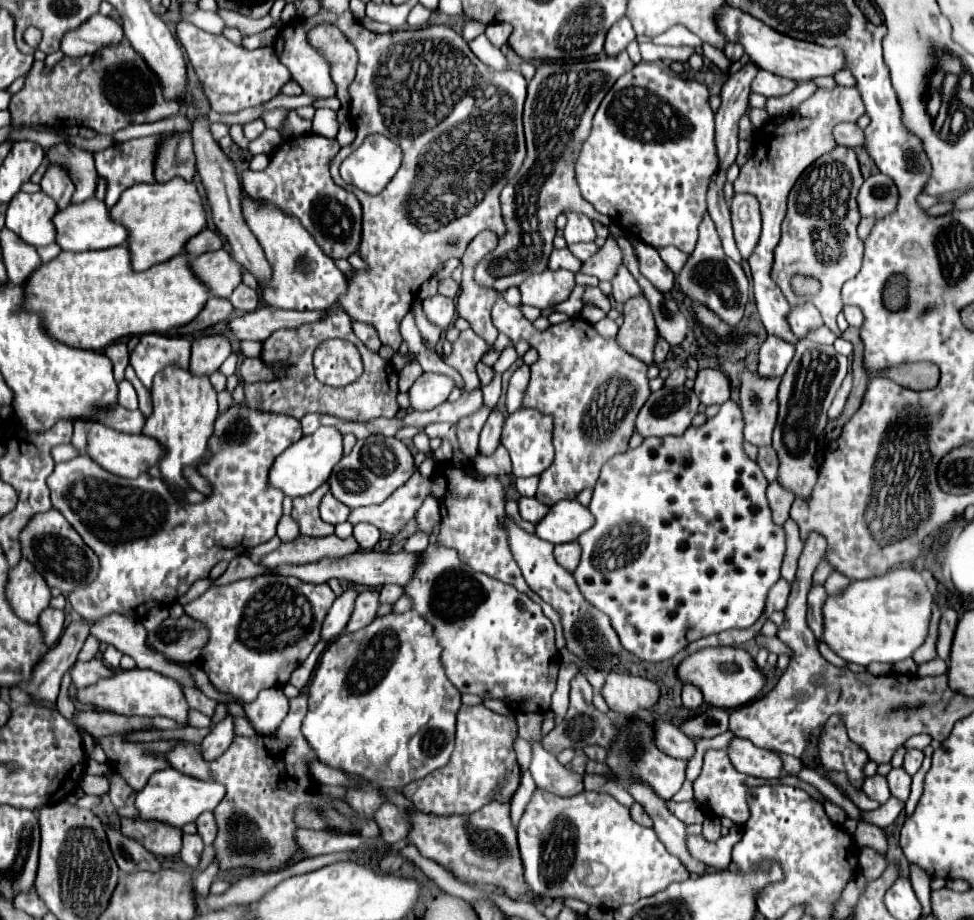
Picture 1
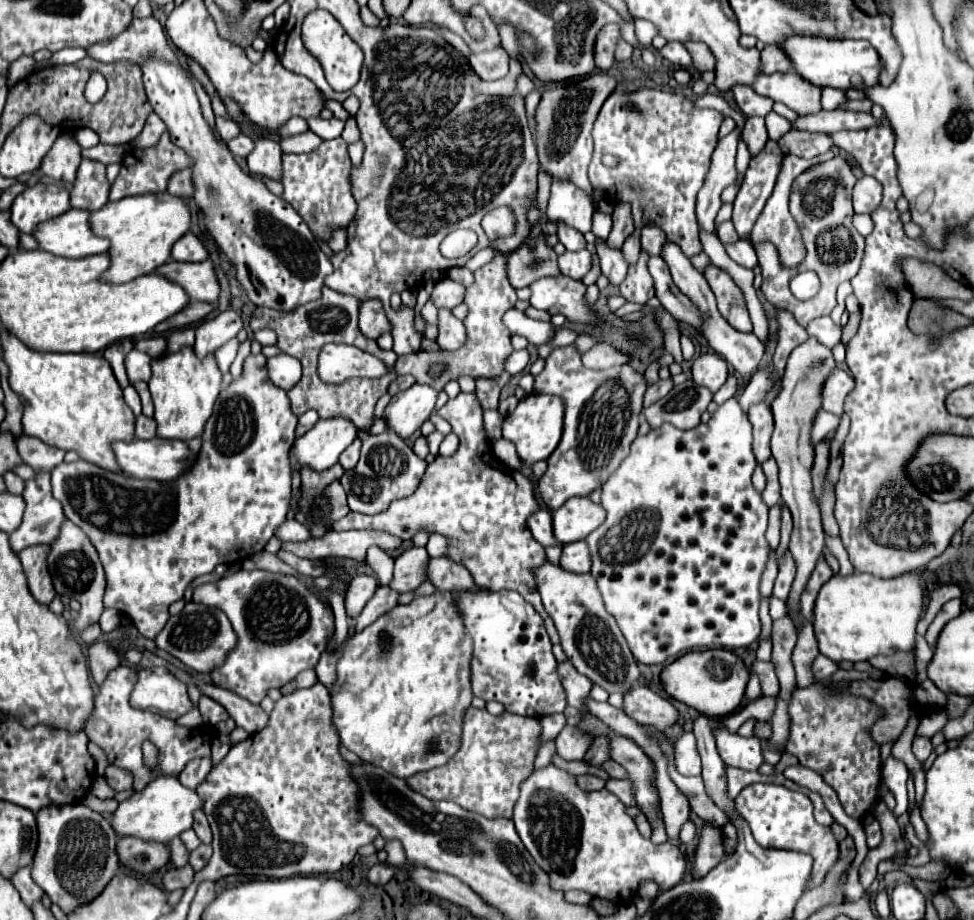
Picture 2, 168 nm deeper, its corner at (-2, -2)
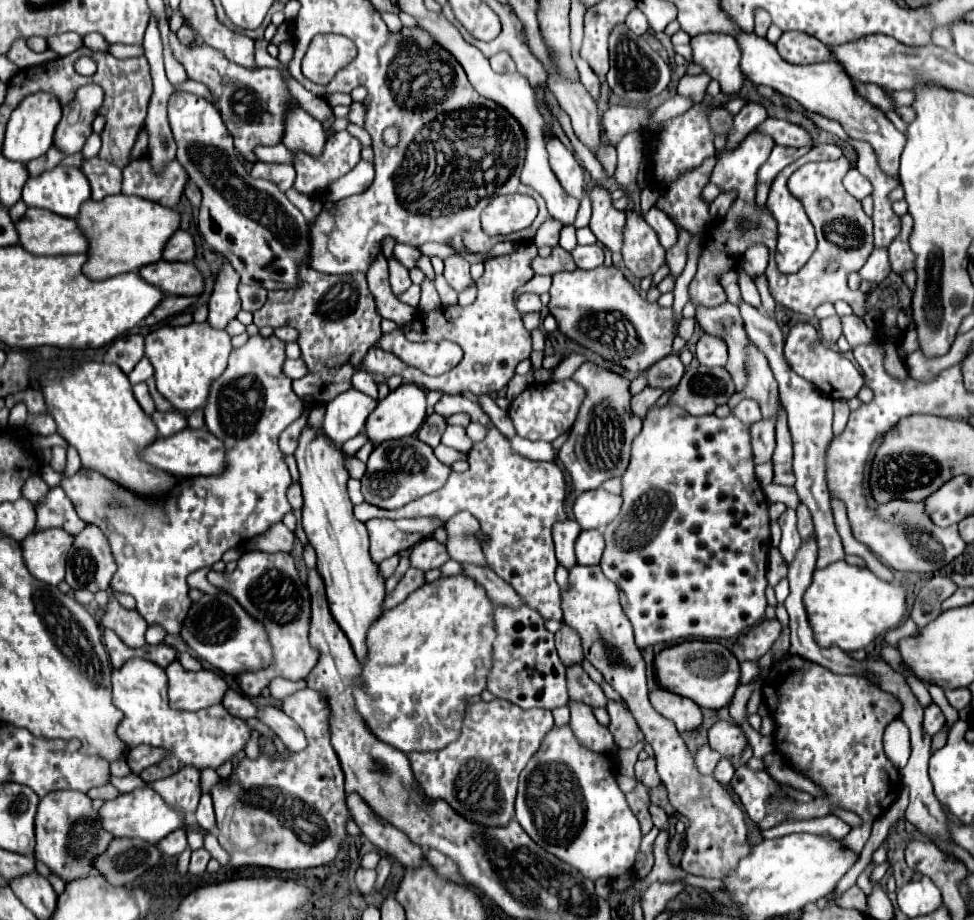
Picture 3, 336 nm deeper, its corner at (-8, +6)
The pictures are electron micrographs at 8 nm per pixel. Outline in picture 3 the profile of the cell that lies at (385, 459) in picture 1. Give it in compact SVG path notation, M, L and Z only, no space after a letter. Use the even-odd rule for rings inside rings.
M414 435L396 441L384 441L376 445L374 451L370 453L370 459L366 463L366 473L360 479L362 495L366 503L378 505L382 509L398 509L422 495L440 489L446 483L450 471L452 469L448 465L442 465L436 459L432 447L428 447Z

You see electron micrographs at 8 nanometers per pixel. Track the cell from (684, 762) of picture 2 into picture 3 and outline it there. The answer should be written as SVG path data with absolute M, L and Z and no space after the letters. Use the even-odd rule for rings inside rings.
M704 743L704 745L700 745L700 747L692 753L692 757L694 757L696 769L698 769L702 775L712 775L714 767L716 767L716 763L720 761L722 755L716 753L714 749L710 749L708 743Z

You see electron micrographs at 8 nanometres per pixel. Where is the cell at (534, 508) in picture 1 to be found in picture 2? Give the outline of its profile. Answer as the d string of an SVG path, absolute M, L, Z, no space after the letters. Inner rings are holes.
M540 509L538 513L534 513L530 519L528 519L528 527L534 535L534 539L544 545L544 547L550 547L550 545L562 545L556 541L554 533L552 533L552 515L546 511L546 509Z

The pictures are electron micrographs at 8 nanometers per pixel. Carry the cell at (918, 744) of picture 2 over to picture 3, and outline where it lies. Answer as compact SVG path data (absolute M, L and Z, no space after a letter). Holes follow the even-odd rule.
M932 703L928 709L924 709L924 731L934 737L942 727L944 727L946 719L944 713L940 711L940 707L936 703Z

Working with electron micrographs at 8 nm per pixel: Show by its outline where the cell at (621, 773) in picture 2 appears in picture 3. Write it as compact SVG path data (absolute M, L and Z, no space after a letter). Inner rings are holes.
M648 757L646 761L638 761L636 767L638 767L640 783L644 783L648 787L656 787L660 783L660 777L656 773L656 761L652 757Z

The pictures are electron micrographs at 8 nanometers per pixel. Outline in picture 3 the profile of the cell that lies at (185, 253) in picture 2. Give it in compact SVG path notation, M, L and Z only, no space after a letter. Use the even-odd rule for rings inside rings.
M176 231L170 237L162 255L162 259L166 261L192 261L194 257L196 257L196 245L188 231Z

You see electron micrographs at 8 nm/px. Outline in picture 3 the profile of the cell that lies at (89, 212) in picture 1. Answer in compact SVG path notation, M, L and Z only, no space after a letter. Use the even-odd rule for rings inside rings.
M28 209L16 229L20 245L30 253L88 253L88 239L76 219L60 217L46 209Z

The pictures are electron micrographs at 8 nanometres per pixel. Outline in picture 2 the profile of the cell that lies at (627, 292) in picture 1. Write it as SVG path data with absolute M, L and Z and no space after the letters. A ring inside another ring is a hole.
M596 239L596 253L600 257L602 273L610 279L610 283L620 285L626 277L626 271L628 271L628 263L624 259L622 249L608 247L606 239Z

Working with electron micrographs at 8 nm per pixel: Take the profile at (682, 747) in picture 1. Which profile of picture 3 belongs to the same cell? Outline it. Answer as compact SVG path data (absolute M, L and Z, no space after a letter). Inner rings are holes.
M574 665L566 671L566 681L568 681L568 693L570 701L580 701L590 707L606 707L608 697L604 691L584 673L580 665Z

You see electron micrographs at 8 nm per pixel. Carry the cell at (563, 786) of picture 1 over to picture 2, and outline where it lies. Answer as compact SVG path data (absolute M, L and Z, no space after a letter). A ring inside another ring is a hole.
M582 775L582 777L578 777L578 785L584 791L596 791L596 789L604 789L606 781L600 777L594 777L594 775Z

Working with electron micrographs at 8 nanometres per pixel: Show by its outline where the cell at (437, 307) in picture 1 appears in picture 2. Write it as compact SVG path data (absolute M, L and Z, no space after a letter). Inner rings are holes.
M442 277L432 291L432 301L436 303L436 307L448 307L454 309L456 305L460 305L464 301L464 293L466 287L450 277Z

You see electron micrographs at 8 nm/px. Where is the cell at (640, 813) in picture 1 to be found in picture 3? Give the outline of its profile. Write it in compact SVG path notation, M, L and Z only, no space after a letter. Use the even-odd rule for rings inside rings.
M640 781L636 783L636 787L630 793L626 793L626 801L628 801L630 809L634 811L634 815L638 817L642 831L646 835L652 829L652 819L650 819L650 813L648 813L648 793L646 793L646 789Z

